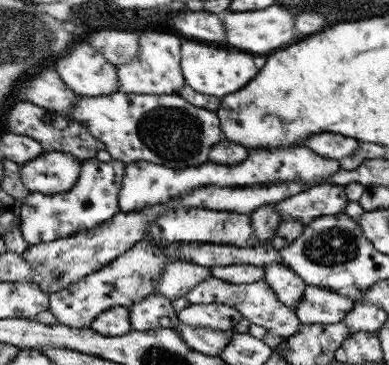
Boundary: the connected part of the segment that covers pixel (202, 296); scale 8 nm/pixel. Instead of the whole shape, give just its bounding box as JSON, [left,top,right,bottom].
[185,275,302,338]

